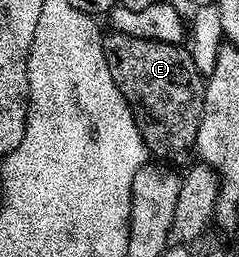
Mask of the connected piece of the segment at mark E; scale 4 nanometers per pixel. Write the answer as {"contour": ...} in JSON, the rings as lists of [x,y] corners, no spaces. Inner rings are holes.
{"contour":[[[111,31],[103,38],[103,50],[109,75],[113,75],[113,83],[117,83],[131,104],[148,154],[164,163],[190,162],[203,114],[205,84],[204,74],[193,63],[190,48]]]}

